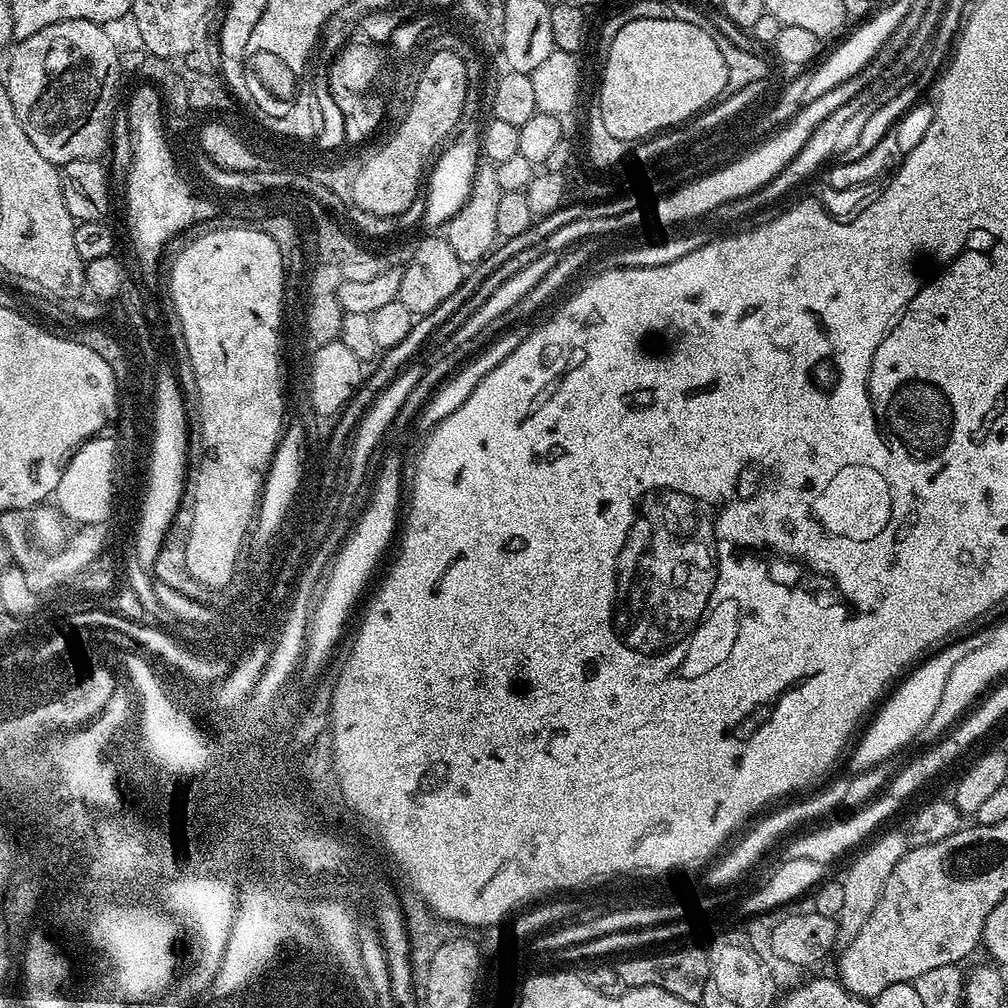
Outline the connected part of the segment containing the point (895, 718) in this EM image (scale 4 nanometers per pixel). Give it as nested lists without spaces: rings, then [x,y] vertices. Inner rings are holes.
[[[993,623],[978,634],[972,634],[936,653],[929,655],[908,679],[905,680],[891,696],[885,699],[886,704],[871,717],[872,722],[863,729],[863,736],[855,746],[850,764],[853,771],[861,772],[869,768],[883,765],[892,754],[919,737],[919,734],[934,714],[942,698],[942,693],[949,684],[949,674],[962,659],[972,656],[972,651],[980,652],[979,647],[988,648],[992,640],[996,640],[996,632],[1000,632],[1000,623]]]

